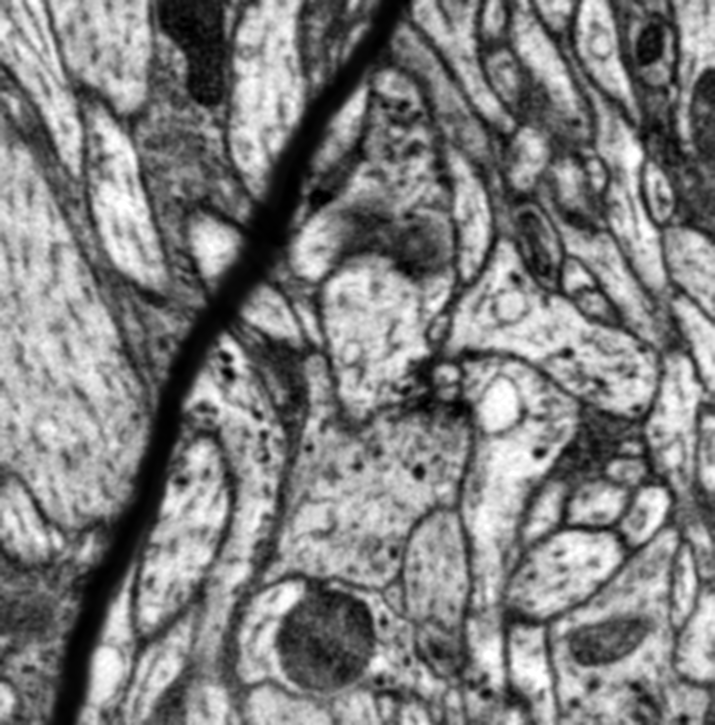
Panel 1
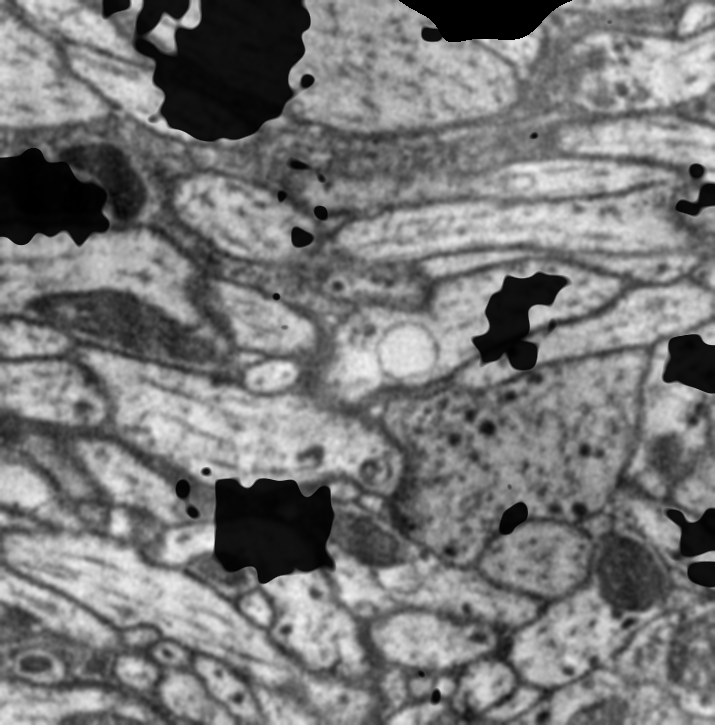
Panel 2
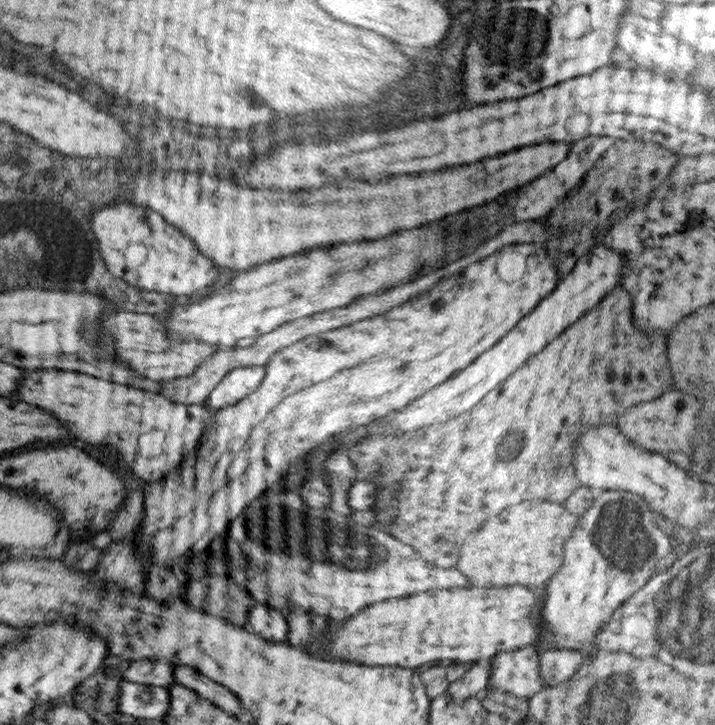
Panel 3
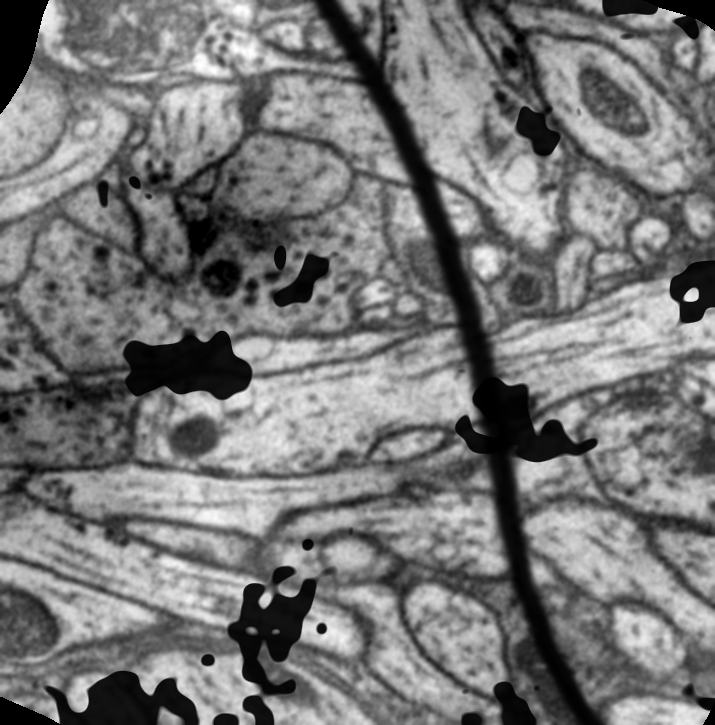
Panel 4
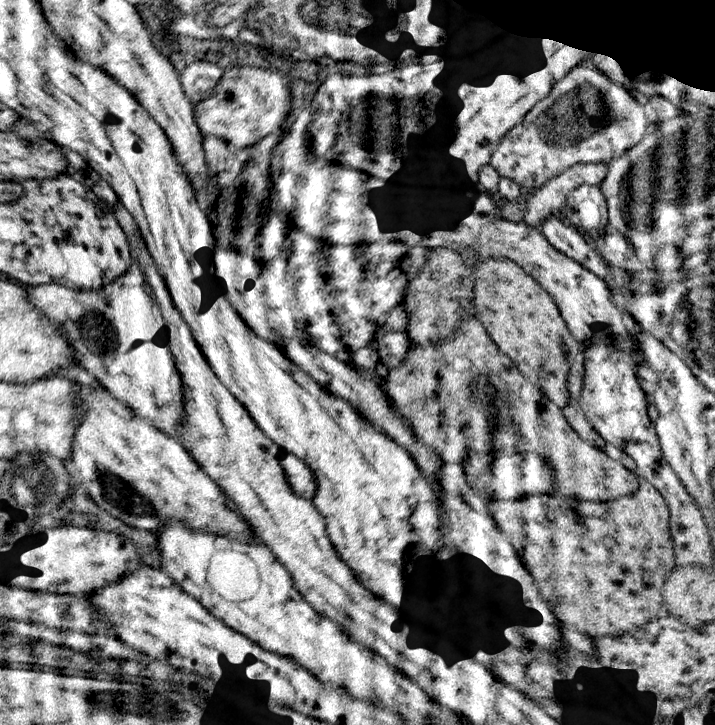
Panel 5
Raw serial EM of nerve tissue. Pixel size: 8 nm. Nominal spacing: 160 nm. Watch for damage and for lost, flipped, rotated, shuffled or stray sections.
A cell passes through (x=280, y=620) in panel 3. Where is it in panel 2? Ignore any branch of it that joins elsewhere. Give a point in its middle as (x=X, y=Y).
(x=255, y=606)

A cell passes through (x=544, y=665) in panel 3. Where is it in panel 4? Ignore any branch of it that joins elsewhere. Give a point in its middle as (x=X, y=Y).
(x=289, y=34)

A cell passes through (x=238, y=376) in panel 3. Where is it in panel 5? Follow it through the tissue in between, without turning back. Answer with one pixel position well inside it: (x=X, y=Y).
(x=303, y=482)

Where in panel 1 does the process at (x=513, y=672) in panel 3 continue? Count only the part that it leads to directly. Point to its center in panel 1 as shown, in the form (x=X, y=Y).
(x=598, y=503)

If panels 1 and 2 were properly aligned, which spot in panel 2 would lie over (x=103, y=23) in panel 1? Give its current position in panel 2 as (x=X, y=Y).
(x=58, y=93)

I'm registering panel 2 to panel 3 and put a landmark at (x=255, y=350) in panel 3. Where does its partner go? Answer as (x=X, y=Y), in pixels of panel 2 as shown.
(x=309, y=318)

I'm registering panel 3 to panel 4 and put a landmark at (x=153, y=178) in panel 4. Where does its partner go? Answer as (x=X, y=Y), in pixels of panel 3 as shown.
(x=614, y=479)

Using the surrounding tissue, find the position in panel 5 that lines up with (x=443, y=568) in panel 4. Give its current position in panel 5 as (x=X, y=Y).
(x=162, y=529)

